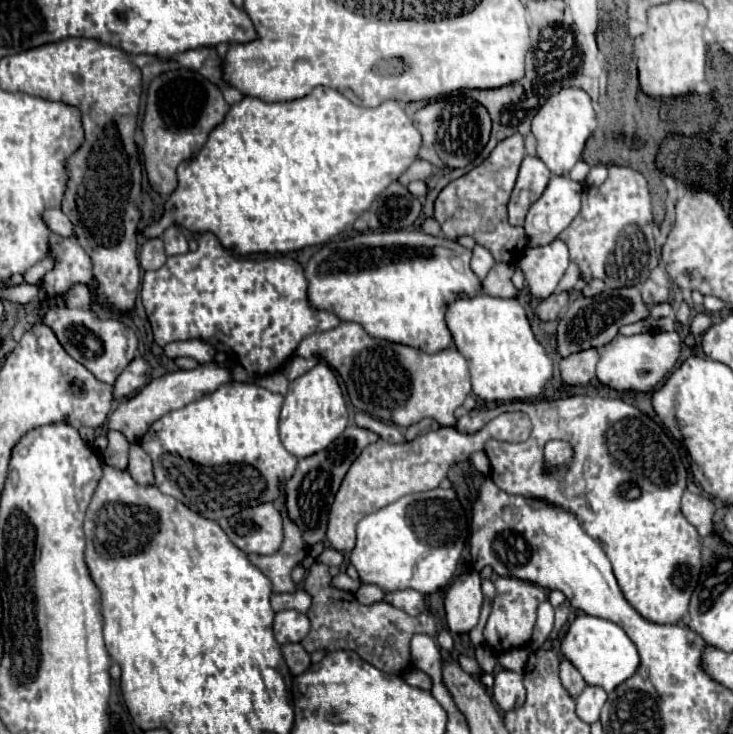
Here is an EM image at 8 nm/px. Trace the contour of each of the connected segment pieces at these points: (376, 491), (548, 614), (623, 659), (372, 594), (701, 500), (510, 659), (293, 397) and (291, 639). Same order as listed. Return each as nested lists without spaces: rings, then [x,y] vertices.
[[[514,411],[514,413],[502,413],[494,417],[484,425],[484,429],[472,435],[460,433],[454,427],[440,427],[436,431],[418,435],[414,441],[408,441],[404,445],[390,445],[378,439],[374,445],[368,445],[360,453],[360,457],[352,463],[352,467],[348,469],[340,485],[340,491],[336,493],[334,505],[330,509],[330,519],[328,519],[328,535],[326,535],[328,543],[338,551],[352,551],[356,543],[356,523],[364,515],[374,513],[408,493],[436,489],[454,463],[466,461],[472,453],[482,451],[488,439],[494,437],[498,441],[520,443],[520,441],[526,441],[526,437],[530,435],[530,429],[532,425],[526,413]]]
[[[544,601],[538,605],[538,619],[534,625],[532,639],[530,639],[530,647],[534,651],[546,643],[546,639],[552,633],[552,627],[554,627],[554,607],[550,605],[550,601]]]
[[[586,613],[578,615],[570,623],[568,631],[560,641],[560,649],[562,649],[562,655],[582,673],[588,685],[602,687],[608,693],[614,691],[620,683],[624,683],[628,677],[632,677],[640,665],[638,651],[622,627],[618,627],[612,621],[592,617]]]
[[[360,585],[360,589],[356,591],[356,599],[362,605],[372,605],[384,599],[384,591],[378,585]]]
[[[690,491],[684,493],[684,497],[682,497],[682,515],[698,529],[698,533],[702,537],[706,537],[712,531],[714,513],[716,513],[716,505],[708,497],[692,495]]]
[[[520,647],[520,649],[512,649],[504,655],[498,657],[498,663],[502,665],[502,669],[508,669],[508,671],[516,671],[516,673],[522,673],[524,671],[524,665],[526,665],[526,659],[528,655],[532,653],[530,647]]]
[[[326,363],[314,365],[308,373],[290,383],[288,395],[280,412],[280,439],[282,445],[296,457],[308,457],[326,449],[348,423],[348,411],[342,397],[342,389],[334,371]]]
[[[278,611],[274,617],[274,637],[280,645],[298,643],[310,631],[310,621],[304,613],[298,611]]]

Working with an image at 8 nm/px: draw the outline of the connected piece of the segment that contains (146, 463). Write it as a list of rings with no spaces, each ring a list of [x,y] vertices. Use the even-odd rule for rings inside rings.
[[[134,443],[134,445],[130,447],[130,463],[128,463],[128,471],[130,471],[130,475],[134,477],[134,481],[138,481],[138,483],[142,483],[142,485],[154,483],[152,461],[150,461],[148,453],[146,453],[138,443]]]

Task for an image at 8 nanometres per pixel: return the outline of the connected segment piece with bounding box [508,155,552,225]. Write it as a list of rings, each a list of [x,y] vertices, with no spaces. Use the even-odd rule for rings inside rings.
[[[530,155],[524,157],[524,161],[520,165],[516,187],[514,187],[510,203],[508,203],[508,213],[510,213],[512,225],[524,225],[530,205],[534,201],[538,201],[538,197],[544,193],[550,177],[552,177],[550,169],[538,157],[530,157]]]

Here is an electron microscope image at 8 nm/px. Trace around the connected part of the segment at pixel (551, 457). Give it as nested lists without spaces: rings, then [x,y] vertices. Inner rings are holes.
[[[550,441],[544,447],[544,455],[546,455],[546,461],[554,467],[556,465],[568,465],[570,459],[572,459],[572,449],[564,441]]]

